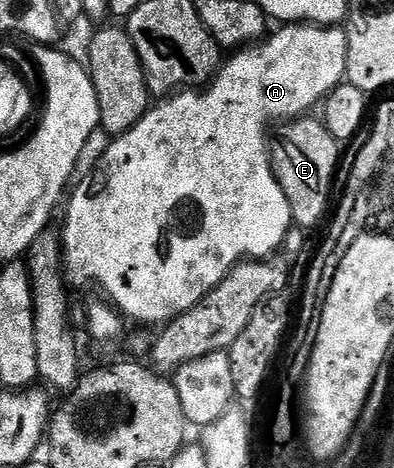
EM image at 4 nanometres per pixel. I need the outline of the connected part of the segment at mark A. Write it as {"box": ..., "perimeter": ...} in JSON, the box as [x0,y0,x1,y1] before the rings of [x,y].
{"box":[60,23,348,325],"perimeter":[[[291,23],[289,25],[282,25],[277,28],[279,31],[273,35],[273,33],[267,34],[265,37],[258,40],[257,43],[251,43],[249,47],[244,47],[233,52],[234,55],[225,60],[222,66],[219,67],[217,75],[210,80],[209,83],[205,84],[201,89],[182,89],[177,93],[171,94],[169,97],[163,98],[161,101],[155,102],[151,106],[149,111],[144,113],[144,117],[139,123],[136,124],[132,129],[128,129],[124,134],[117,136],[110,144],[106,147],[106,152],[98,159],[98,164],[94,167],[94,172],[79,185],[78,188],[75,186],[73,188],[72,194],[69,196],[68,202],[65,204],[66,207],[66,224],[60,227],[60,234],[62,237],[62,266],[65,268],[64,274],[66,276],[67,284],[74,285],[74,283],[94,283],[98,282],[98,287],[103,296],[113,306],[117,307],[119,311],[122,312],[123,316],[129,317],[130,315],[134,319],[139,319],[140,322],[146,323],[160,323],[159,325],[167,325],[173,322],[174,319],[180,317],[184,313],[188,313],[195,305],[201,302],[203,298],[210,291],[217,288],[222,281],[224,281],[226,275],[229,274],[231,270],[243,260],[265,260],[267,257],[273,256],[275,252],[279,250],[280,247],[280,236],[284,236],[288,233],[290,227],[292,226],[292,220],[290,218],[290,206],[288,205],[288,197],[284,194],[279,194],[278,198],[278,233],[274,232],[274,227],[272,224],[266,220],[266,195],[262,192],[262,174],[269,172],[272,167],[272,146],[270,147],[270,126],[273,125],[277,119],[282,119],[281,121],[293,121],[299,117],[305,116],[314,106],[321,104],[325,100],[326,96],[338,86],[339,83],[343,82],[346,78],[346,58],[348,57],[348,41],[346,40],[346,31],[343,30],[341,26],[335,25],[333,27],[320,27],[313,23]]]}

